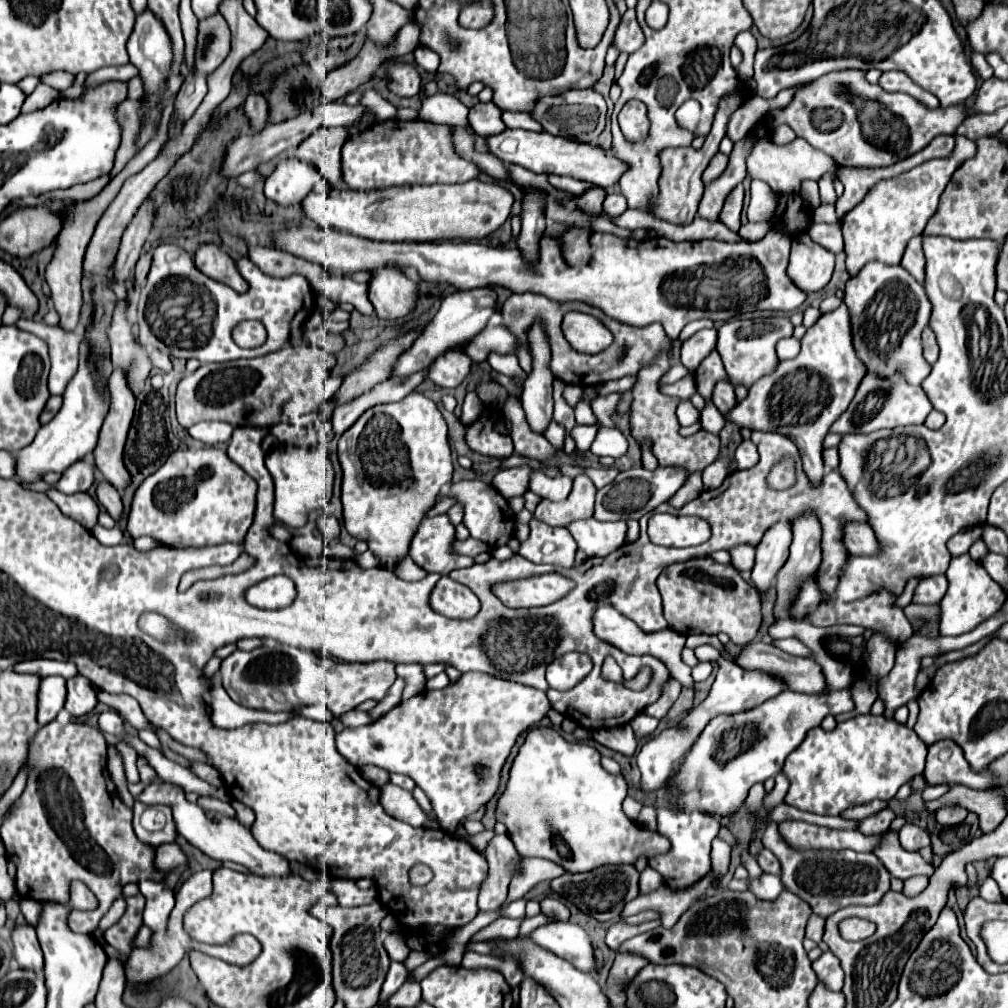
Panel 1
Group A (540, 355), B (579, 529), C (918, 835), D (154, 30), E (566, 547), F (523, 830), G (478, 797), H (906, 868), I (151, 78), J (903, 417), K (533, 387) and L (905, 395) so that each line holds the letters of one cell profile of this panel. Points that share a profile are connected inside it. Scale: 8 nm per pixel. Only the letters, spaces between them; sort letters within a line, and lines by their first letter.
A K
B
C
D I
E
F
G
H
J L

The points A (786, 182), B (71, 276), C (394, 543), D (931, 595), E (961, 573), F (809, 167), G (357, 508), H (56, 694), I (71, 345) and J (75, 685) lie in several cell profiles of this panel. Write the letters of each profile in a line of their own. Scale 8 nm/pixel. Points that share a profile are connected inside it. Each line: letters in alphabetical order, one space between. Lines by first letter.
A F
B
C G
D
E
H
I
J

